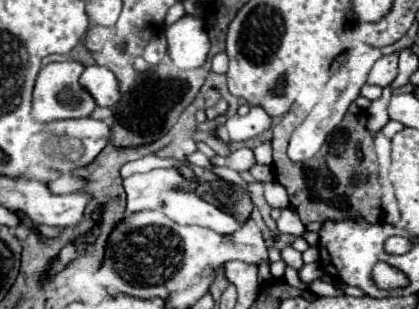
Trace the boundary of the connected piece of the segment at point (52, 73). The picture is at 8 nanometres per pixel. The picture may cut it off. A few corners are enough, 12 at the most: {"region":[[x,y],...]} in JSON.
{"region":[[80,61],[50,63],[34,85],[40,123],[90,117]]}

